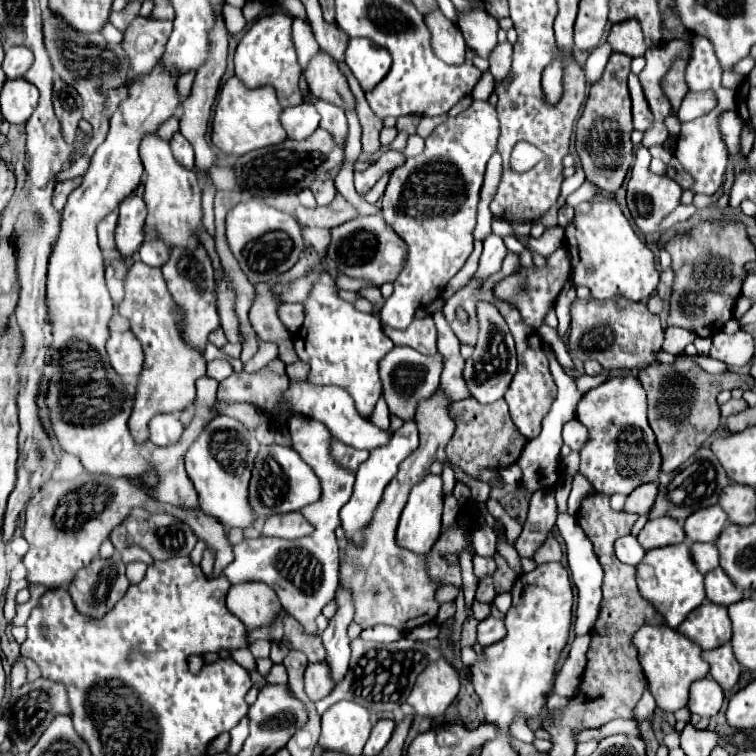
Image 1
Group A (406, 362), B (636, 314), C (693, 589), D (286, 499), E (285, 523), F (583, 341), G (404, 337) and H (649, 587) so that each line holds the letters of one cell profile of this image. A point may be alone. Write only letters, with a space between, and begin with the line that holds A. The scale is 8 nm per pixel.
A
B F
C H
D
E
G

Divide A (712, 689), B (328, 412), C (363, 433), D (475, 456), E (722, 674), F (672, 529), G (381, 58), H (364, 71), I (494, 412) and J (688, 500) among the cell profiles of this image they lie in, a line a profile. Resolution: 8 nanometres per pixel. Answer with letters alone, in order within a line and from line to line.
A
B C
D I
E
F
G H
J

